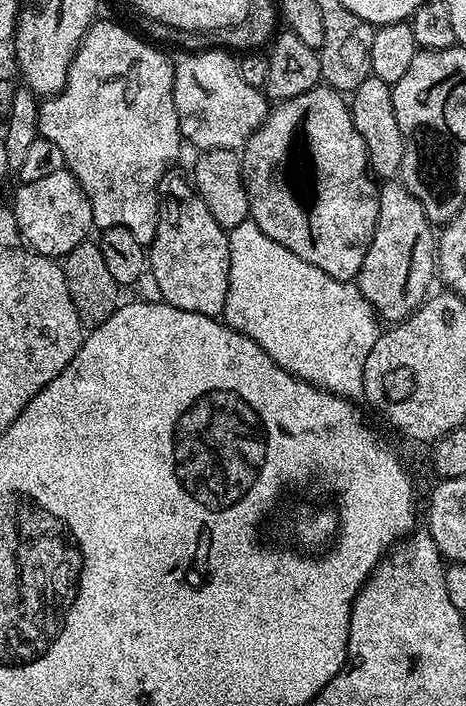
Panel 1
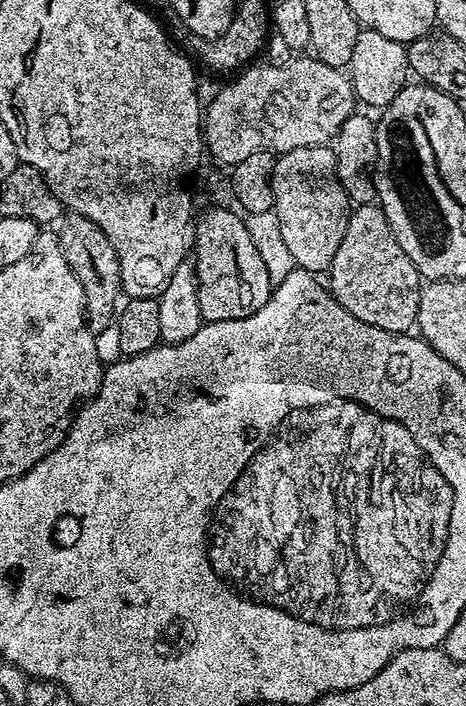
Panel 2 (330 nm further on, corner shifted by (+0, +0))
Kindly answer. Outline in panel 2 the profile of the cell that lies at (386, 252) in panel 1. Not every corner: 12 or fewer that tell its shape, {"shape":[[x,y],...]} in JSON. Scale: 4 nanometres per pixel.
{"shape":[[379,203],[349,211],[326,284],[378,330],[417,327],[422,277]]}

